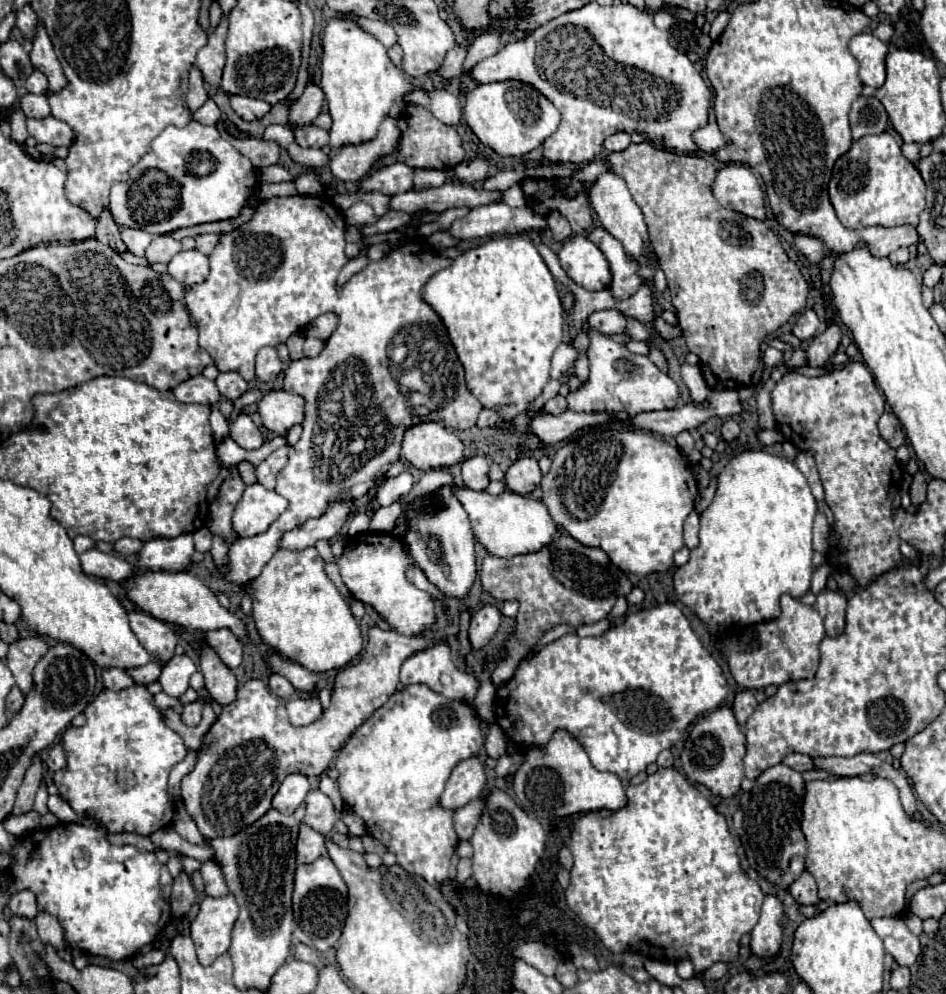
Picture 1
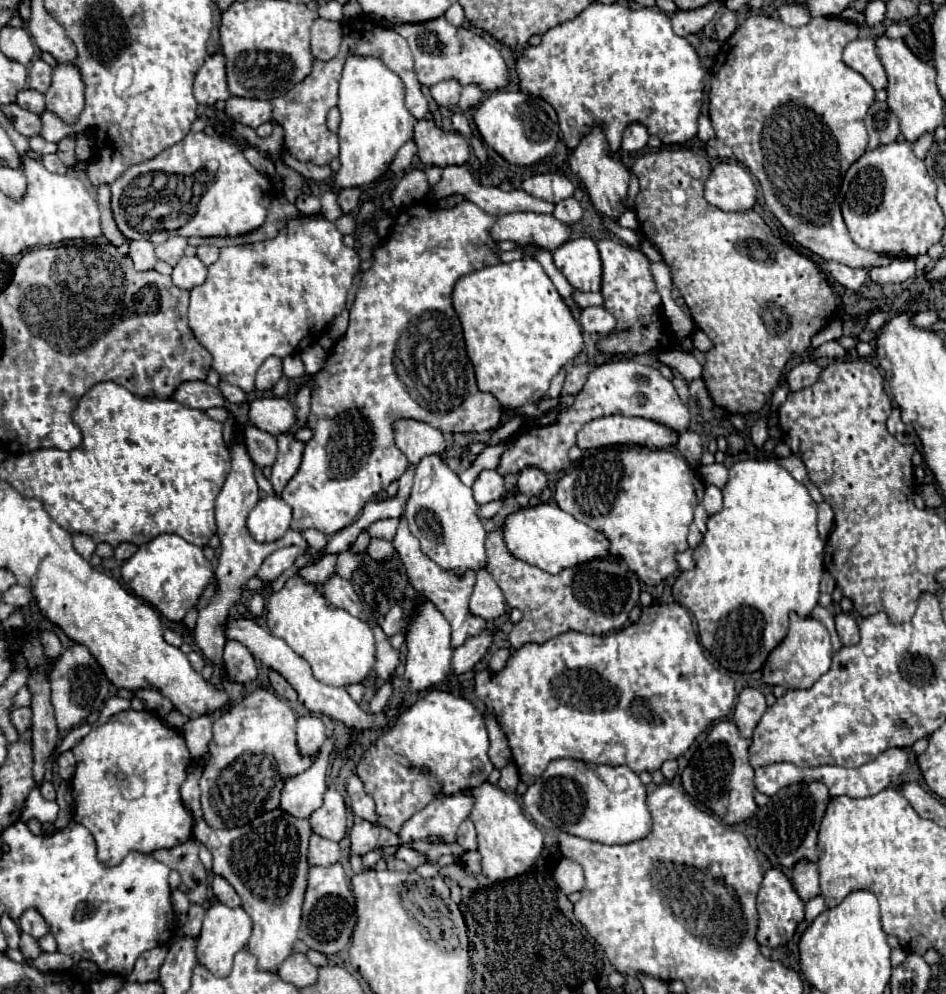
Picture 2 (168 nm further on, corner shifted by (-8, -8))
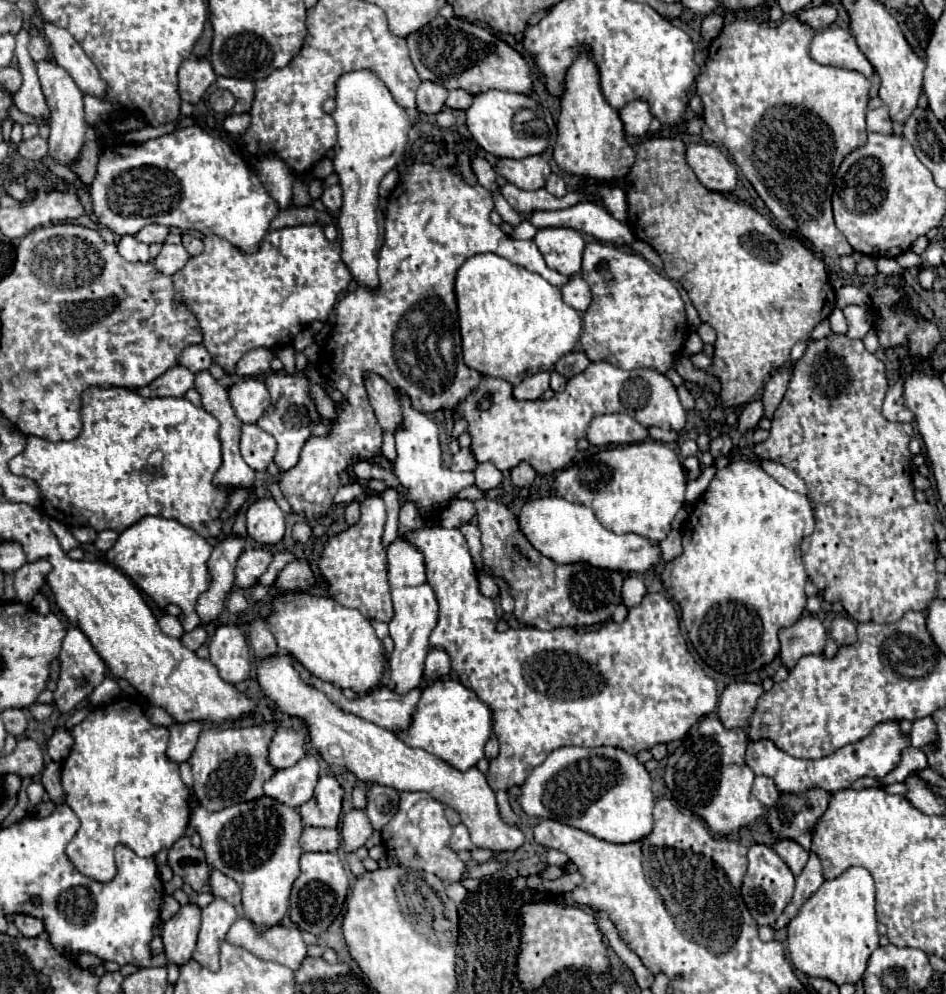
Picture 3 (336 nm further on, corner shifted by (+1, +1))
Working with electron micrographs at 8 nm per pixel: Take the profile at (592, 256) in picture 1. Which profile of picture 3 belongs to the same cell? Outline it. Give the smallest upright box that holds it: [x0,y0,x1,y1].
[535,228,585,276]

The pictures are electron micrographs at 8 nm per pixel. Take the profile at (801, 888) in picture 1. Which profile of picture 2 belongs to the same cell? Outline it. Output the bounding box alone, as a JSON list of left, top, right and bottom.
[792,861,820,903]

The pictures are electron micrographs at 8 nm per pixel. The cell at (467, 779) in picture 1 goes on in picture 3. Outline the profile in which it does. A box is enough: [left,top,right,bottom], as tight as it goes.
[381,792,467,884]

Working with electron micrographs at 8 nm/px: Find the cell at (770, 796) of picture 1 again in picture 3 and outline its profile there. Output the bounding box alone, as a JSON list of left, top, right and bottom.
[767,790,831,850]

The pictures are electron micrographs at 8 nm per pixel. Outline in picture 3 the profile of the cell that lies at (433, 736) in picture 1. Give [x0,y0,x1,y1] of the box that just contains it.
[399,680,493,772]

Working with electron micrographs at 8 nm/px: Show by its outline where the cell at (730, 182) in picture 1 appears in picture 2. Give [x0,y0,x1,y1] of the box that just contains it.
[704,161,756,211]

